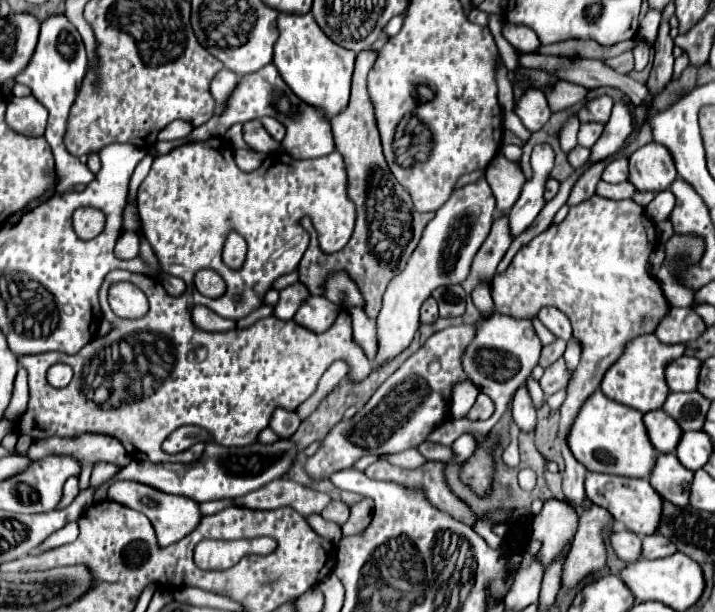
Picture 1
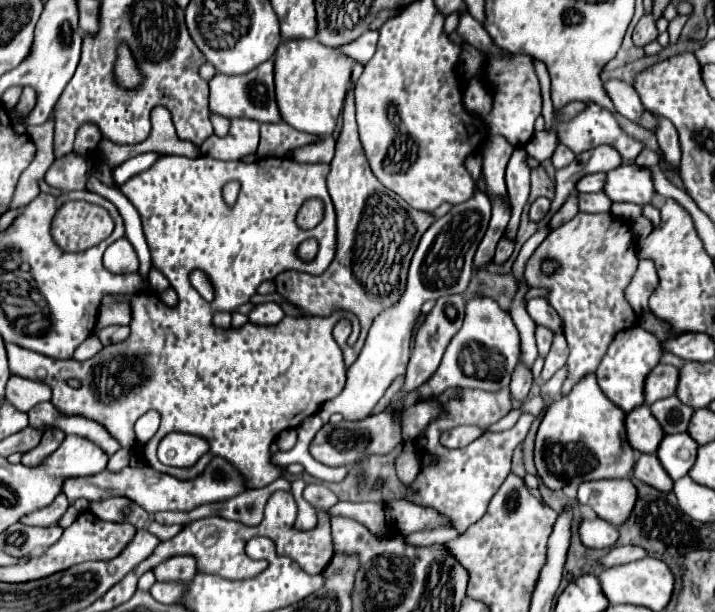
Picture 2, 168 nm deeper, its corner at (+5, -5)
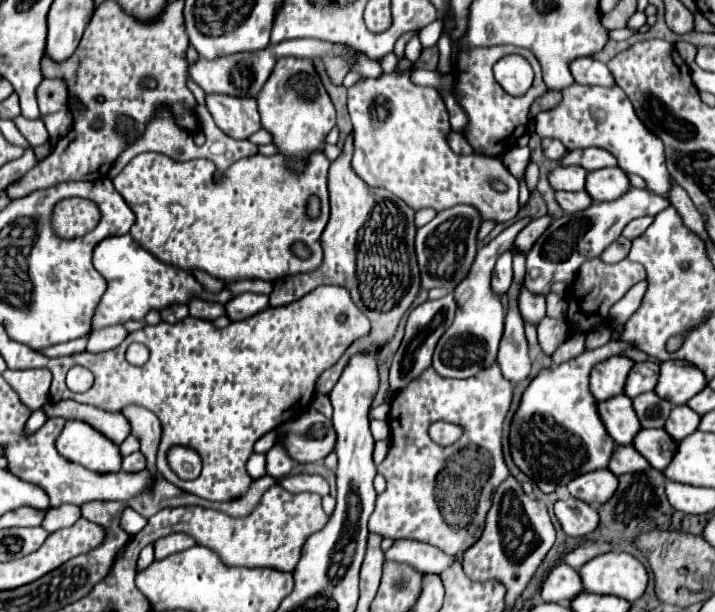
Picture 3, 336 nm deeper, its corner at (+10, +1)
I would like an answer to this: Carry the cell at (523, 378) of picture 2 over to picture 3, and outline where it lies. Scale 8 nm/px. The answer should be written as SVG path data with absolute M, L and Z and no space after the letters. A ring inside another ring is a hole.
M516 252L514 256L514 282L512 288L508 290L508 314L504 322L504 336L500 340L500 350L498 350L498 364L502 368L502 376L510 380L512 384L522 382L530 374L530 358L528 358L528 346L526 346L526 336L524 336L524 324L522 316L518 314L518 288L520 280L524 278L524 254Z

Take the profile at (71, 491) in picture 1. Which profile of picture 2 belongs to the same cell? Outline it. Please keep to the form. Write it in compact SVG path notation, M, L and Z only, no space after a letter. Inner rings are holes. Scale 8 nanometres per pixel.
M61 492L61 494L53 500L53 504L49 504L47 508L41 508L41 510L37 510L37 512L21 518L21 522L23 522L23 524L29 524L29 526L53 526L53 524L57 524L59 518L67 512L67 508L69 508L69 500L67 500L67 496Z

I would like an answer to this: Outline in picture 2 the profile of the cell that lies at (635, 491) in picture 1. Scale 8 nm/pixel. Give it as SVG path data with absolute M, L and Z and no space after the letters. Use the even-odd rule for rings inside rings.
M595 480L581 482L577 492L579 504L591 506L599 518L613 526L625 524L633 504L637 502L637 488L631 480Z

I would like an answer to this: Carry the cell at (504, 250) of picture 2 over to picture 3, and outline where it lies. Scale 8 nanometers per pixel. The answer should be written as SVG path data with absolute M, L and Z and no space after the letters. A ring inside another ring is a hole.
M504 252L492 272L492 292L496 292L496 296L504 296L512 284L512 276L512 254Z

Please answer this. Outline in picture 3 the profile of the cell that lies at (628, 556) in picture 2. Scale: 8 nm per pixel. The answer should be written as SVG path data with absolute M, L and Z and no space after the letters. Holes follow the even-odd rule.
M594 542L594 544L588 544L588 546L578 546L564 556L564 564L578 570L590 558L594 558L598 554L604 554L604 552L610 552L610 550L612 550L612 544L608 544L608 542Z

